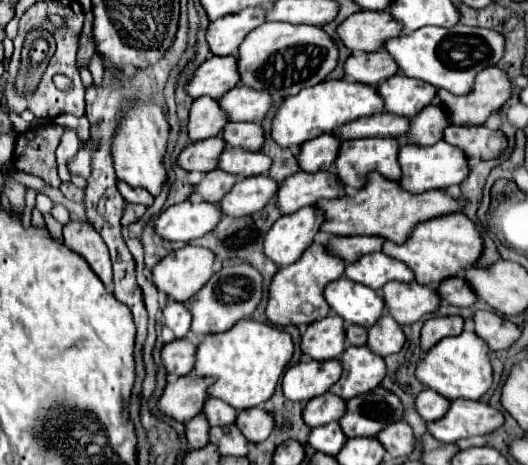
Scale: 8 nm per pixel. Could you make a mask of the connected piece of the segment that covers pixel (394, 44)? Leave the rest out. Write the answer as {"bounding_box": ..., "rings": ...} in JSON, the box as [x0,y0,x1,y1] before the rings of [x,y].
{"bounding_box":[384,25,504,95],"rings":[[[454,25],[450,29],[444,27],[422,27],[412,35],[400,35],[388,39],[384,49],[394,57],[400,71],[408,77],[422,79],[436,89],[446,89],[454,95],[466,95],[474,87],[474,77],[486,69],[496,65],[504,55],[504,35],[494,29]]]}

